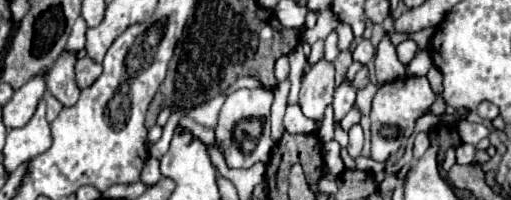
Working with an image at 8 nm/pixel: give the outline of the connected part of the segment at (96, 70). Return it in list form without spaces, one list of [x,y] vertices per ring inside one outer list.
[[[85,56],[85,58],[77,60],[77,68],[75,68],[75,80],[77,80],[77,86],[79,86],[81,90],[89,88],[89,86],[101,76],[101,72],[103,72],[101,64],[95,64],[91,58]]]

